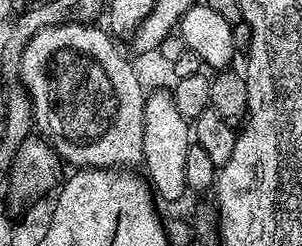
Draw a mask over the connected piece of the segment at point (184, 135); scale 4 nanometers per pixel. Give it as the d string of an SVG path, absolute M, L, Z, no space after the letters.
M154 89L145 99L143 108L143 163L147 181L156 197L165 202L177 202L187 194L189 185L184 174L187 148L191 144L191 122L180 114L168 89Z

